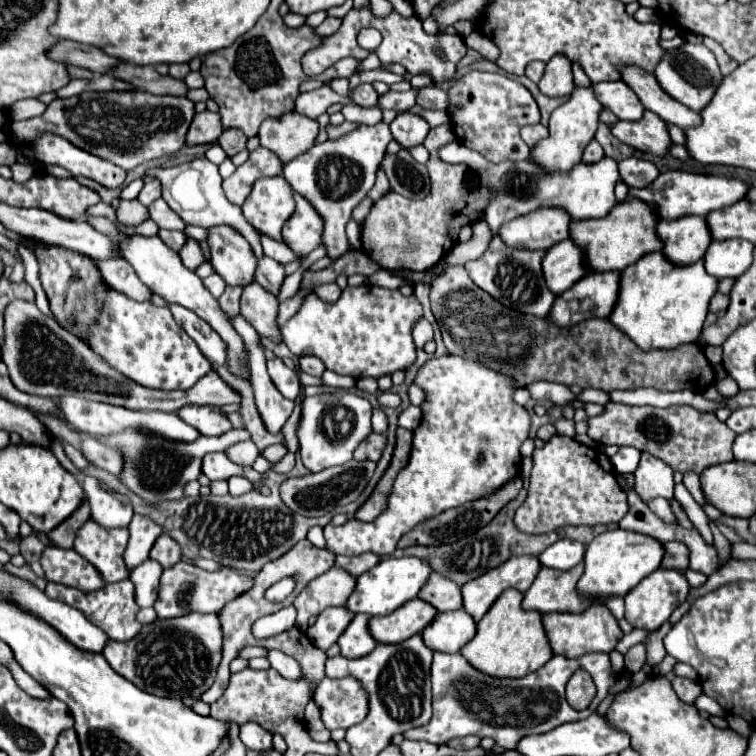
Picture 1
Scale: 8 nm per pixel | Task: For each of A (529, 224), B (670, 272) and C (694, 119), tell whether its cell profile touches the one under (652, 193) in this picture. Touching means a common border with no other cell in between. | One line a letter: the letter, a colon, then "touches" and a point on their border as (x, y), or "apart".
A: apart
B: apart
C: apart

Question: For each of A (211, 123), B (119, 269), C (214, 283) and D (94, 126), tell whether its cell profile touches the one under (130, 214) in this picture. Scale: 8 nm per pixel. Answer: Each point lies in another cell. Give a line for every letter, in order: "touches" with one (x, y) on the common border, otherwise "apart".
A: apart
B: apart
C: apart
D: apart

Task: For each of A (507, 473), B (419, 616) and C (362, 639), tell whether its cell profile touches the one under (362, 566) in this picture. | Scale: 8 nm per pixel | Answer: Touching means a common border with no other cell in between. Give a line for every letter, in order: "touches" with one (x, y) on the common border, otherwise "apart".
A: touches (360, 554)
B: apart
C: apart

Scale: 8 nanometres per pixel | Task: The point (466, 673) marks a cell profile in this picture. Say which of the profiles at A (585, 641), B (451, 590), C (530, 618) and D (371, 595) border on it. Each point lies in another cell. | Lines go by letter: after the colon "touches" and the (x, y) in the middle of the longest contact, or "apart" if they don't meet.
A: touches (582, 656)
B: apart
C: touches (500, 677)
D: apart

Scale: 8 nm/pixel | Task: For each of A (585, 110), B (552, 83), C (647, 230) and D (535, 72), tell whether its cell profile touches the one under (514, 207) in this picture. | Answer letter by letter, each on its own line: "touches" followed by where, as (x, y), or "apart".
A: touches (552, 169)
B: apart
C: touches (595, 217)
D: apart

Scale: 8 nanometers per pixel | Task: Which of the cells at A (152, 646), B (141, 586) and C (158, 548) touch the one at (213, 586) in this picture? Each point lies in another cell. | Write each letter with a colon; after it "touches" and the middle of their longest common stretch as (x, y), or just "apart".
A: touches (187, 613)
B: touches (158, 587)
C: touches (173, 565)

